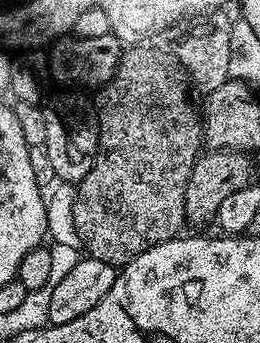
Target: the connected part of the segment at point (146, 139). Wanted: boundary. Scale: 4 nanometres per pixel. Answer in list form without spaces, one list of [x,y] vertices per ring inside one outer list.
[[[132,47],[121,56],[120,66],[114,71],[114,75],[108,80],[107,85],[99,90],[100,113],[98,109],[98,128],[100,130],[100,147],[96,151],[96,162],[90,167],[90,171],[75,186],[76,198],[74,199],[74,227],[80,240],[83,252],[94,259],[102,259],[106,263],[123,267],[129,261],[133,261],[142,251],[154,247],[163,241],[170,241],[185,228],[184,204],[186,203],[186,183],[190,179],[190,171],[194,167],[197,157],[202,152],[202,117],[192,106],[193,94],[190,92],[189,82],[185,74],[179,68],[173,67],[155,48]]]

